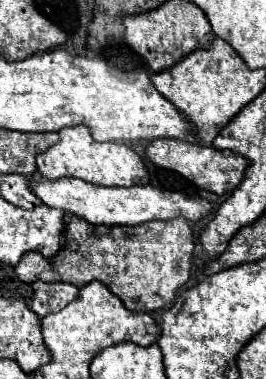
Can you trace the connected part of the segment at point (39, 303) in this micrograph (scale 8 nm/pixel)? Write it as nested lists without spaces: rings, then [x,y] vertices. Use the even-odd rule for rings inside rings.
[[[35,281],[33,291],[35,291],[35,297],[33,297],[31,309],[39,317],[45,317],[49,313],[61,311],[65,305],[69,305],[79,295],[79,289],[75,285],[71,285],[71,283]]]

